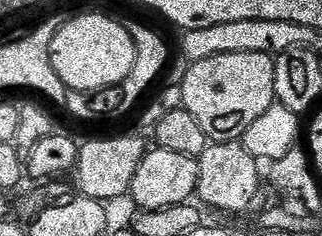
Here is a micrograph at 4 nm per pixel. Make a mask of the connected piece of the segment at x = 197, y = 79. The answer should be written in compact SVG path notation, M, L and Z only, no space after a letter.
M227 52L219 56L211 56L207 60L199 60L188 67L185 79L180 79L179 85L183 92L183 108L195 116L199 128L213 142L236 142L251 128L251 123L267 108L271 108L277 102L275 92L275 68L277 63L274 55L263 52Z

